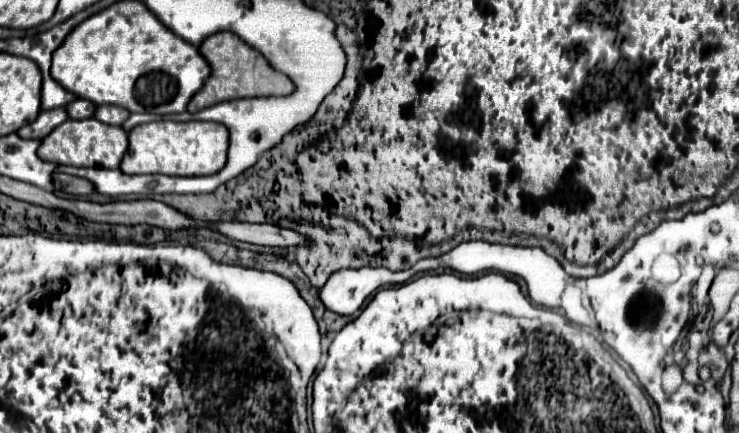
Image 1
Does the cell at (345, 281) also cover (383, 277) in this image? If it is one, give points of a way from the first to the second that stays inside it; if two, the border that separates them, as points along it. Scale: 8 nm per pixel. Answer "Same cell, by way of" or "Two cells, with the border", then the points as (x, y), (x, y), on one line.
Same cell, by way of (364, 280)

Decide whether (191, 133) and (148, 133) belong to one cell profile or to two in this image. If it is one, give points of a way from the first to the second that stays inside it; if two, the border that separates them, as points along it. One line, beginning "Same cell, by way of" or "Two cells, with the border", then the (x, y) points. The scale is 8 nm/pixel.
Same cell, by way of (156, 133)

